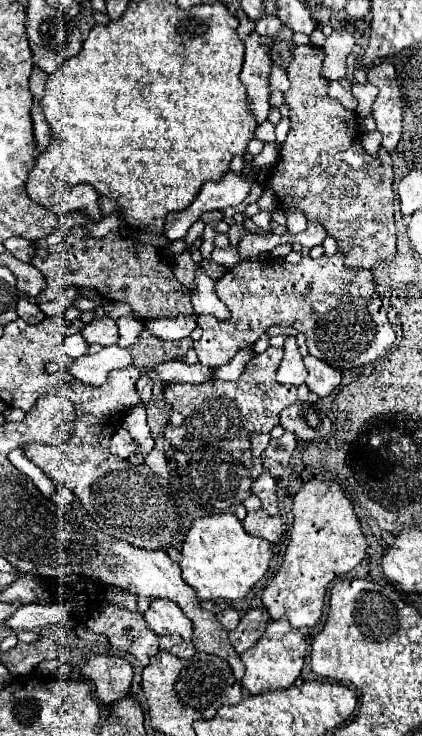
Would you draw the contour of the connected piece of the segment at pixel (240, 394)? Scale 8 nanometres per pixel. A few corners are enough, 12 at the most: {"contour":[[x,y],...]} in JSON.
{"contour":[[283,348],[237,382],[169,384],[163,438],[241,458],[297,388],[275,380]]}

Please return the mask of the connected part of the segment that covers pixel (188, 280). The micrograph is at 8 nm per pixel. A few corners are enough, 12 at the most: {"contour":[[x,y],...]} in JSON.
{"contour":[[189,252],[177,256],[173,272],[175,278],[195,288],[197,264]]}

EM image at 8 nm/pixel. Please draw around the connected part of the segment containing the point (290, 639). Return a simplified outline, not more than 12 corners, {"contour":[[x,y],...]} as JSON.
{"contour":[[285,618],[241,654],[251,694],[291,686],[305,662],[303,634]]}

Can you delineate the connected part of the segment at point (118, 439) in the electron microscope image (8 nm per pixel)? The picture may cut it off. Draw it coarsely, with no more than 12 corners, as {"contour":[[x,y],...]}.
{"contour":[[119,428],[109,450],[119,458],[135,454],[137,444],[127,430]]}

